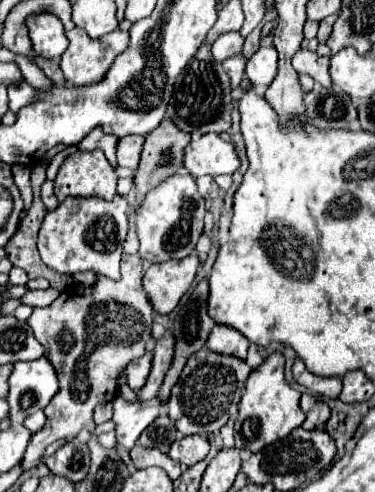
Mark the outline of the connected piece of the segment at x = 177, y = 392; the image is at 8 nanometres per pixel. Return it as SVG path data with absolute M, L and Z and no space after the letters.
M199 350L191 356L179 376L179 382L173 386L167 400L169 418L175 420L175 426L183 434L209 436L227 424L231 416L237 414L237 404L241 400L241 390L251 374L251 368L245 360L235 356L223 356L209 350Z

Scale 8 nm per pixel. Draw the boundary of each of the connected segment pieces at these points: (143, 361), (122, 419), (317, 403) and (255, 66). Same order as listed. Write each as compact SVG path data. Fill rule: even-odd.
M147 352L147 356L143 356L139 360L133 360L127 366L127 370L125 370L127 372L127 386L133 388L133 390L143 388L143 384L147 382L149 370L151 370L151 358L149 358L149 352Z
M121 396L113 400L113 422L117 434L117 446L131 450L141 432L161 414L159 398L145 400L141 404L129 404Z
M303 394L303 396L301 396L301 410L303 410L305 416L307 416L305 422L303 422L303 428L305 428L305 430L323 428L325 422L329 420L329 416L331 416L329 406L327 406L323 400L319 400L319 398L311 396L311 394Z
M261 46L247 62L247 78L251 80L257 95L264 97L265 90L273 82L277 72L277 52L273 46Z

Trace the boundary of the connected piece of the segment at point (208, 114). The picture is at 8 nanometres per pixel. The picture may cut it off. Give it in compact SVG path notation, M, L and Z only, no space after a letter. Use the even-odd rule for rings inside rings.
M203 44L189 60L187 68L183 68L179 80L175 80L173 96L167 106L167 118L171 118L181 130L189 134L221 134L231 128L231 112L233 88L227 80L227 72L223 72L223 64L211 56L211 44Z

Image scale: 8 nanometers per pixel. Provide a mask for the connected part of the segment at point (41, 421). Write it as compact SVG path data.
M43 410L33 412L31 416L27 416L27 420L23 422L23 426L25 426L27 430L31 430L33 434L35 434L35 432L39 432L39 430L45 426L45 414L43 414Z

